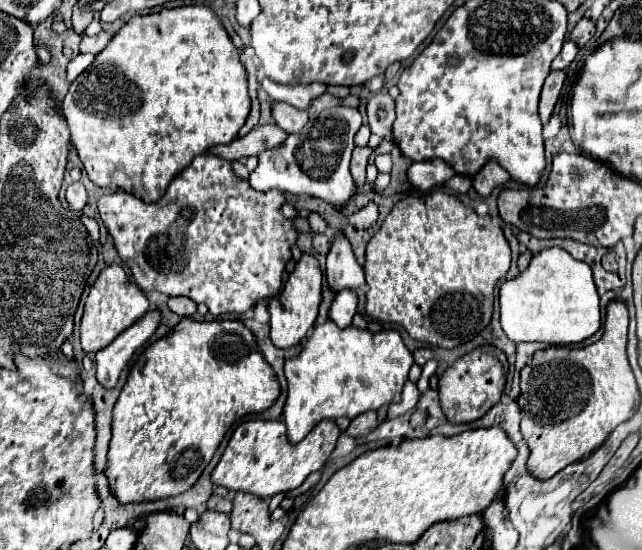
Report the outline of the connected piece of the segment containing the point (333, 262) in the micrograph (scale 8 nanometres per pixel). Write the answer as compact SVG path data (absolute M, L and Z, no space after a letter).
M335 237L327 255L327 283L333 293L343 289L359 289L365 285L363 267L355 261L351 245L345 237Z

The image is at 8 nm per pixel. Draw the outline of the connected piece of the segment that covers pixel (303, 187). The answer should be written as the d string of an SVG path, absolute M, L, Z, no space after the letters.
M339 105L321 117L323 121L309 121L299 133L291 133L277 147L259 153L259 165L249 175L249 183L255 191L279 189L291 195L315 195L335 207L345 205L355 195L357 185L349 173L349 159L355 147L353 137L361 127L361 113L359 109Z

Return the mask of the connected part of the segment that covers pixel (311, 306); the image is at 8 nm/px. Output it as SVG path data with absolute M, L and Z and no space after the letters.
M303 253L303 257L297 261L293 273L289 275L283 291L279 295L275 295L269 301L269 315L271 315L271 341L275 347L279 349L289 349L293 345L297 345L307 331L315 325L317 319L317 311L319 311L319 303L321 303L321 267L319 261L311 255L311 253Z

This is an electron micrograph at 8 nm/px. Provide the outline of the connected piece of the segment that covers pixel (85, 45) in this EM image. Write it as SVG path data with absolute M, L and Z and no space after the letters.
M107 31L99 33L97 37L85 37L79 45L79 53L91 53L91 55L97 55L101 49L105 49L105 45L109 43L111 35Z

